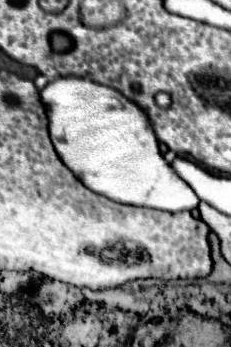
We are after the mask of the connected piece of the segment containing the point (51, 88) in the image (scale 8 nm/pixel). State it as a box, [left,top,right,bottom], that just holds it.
[40,76,200,212]

